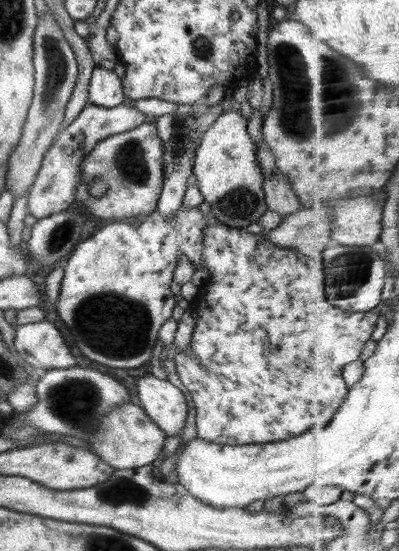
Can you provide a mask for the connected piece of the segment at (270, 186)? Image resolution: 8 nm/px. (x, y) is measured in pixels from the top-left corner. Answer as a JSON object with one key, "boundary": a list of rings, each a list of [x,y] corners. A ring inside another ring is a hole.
{"boundary":[[[274,169],[263,181],[265,203],[268,210],[278,212],[280,216],[288,216],[303,208],[297,194],[292,190],[289,179],[279,170]]]}

